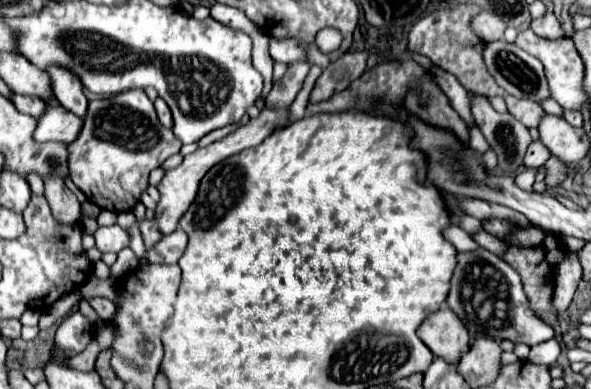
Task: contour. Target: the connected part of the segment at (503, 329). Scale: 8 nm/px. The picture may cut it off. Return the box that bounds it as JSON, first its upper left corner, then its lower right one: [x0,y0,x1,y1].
[447,249,555,347]

